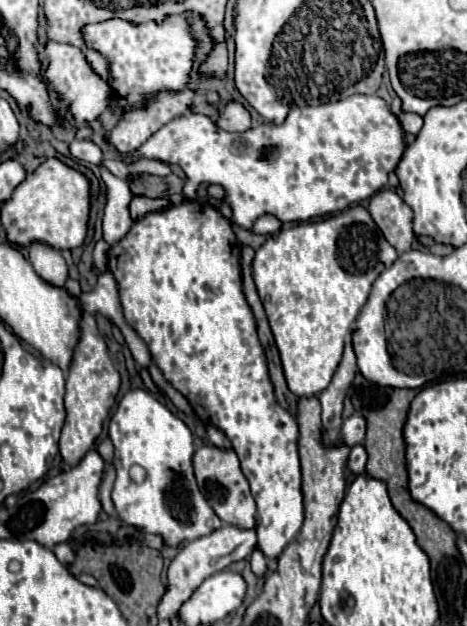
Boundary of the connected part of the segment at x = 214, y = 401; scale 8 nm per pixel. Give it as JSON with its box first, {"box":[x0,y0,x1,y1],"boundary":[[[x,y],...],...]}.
{"box":[108,204,304,558],"boundary":[[[182,204],[182,206],[168,206],[164,210],[156,210],[156,212],[148,212],[146,216],[138,218],[130,232],[116,242],[110,250],[108,250],[108,270],[114,274],[118,288],[120,288],[120,300],[122,300],[122,308],[124,308],[124,318],[126,322],[136,330],[136,334],[146,342],[154,364],[162,370],[162,374],[166,376],[166,380],[178,390],[182,392],[182,396],[190,402],[190,406],[194,408],[194,412],[208,424],[220,428],[232,442],[234,452],[238,454],[238,460],[242,464],[242,470],[250,482],[254,500],[256,500],[256,508],[258,508],[258,546],[262,550],[262,554],[266,558],[278,558],[278,554],[282,554],[282,550],[298,536],[298,530],[302,528],[304,522],[304,504],[302,504],[302,478],[300,478],[300,460],[298,460],[298,450],[296,450],[296,438],[298,438],[298,424],[296,418],[288,412],[282,410],[282,406],[278,406],[276,396],[274,396],[274,388],[268,376],[268,366],[266,366],[266,354],[262,350],[262,344],[258,340],[256,334],[256,322],[254,316],[250,318],[250,306],[244,298],[242,292],[242,278],[240,278],[240,254],[242,254],[242,244],[238,242],[232,224],[218,212],[214,210],[214,206],[210,204]]]}

